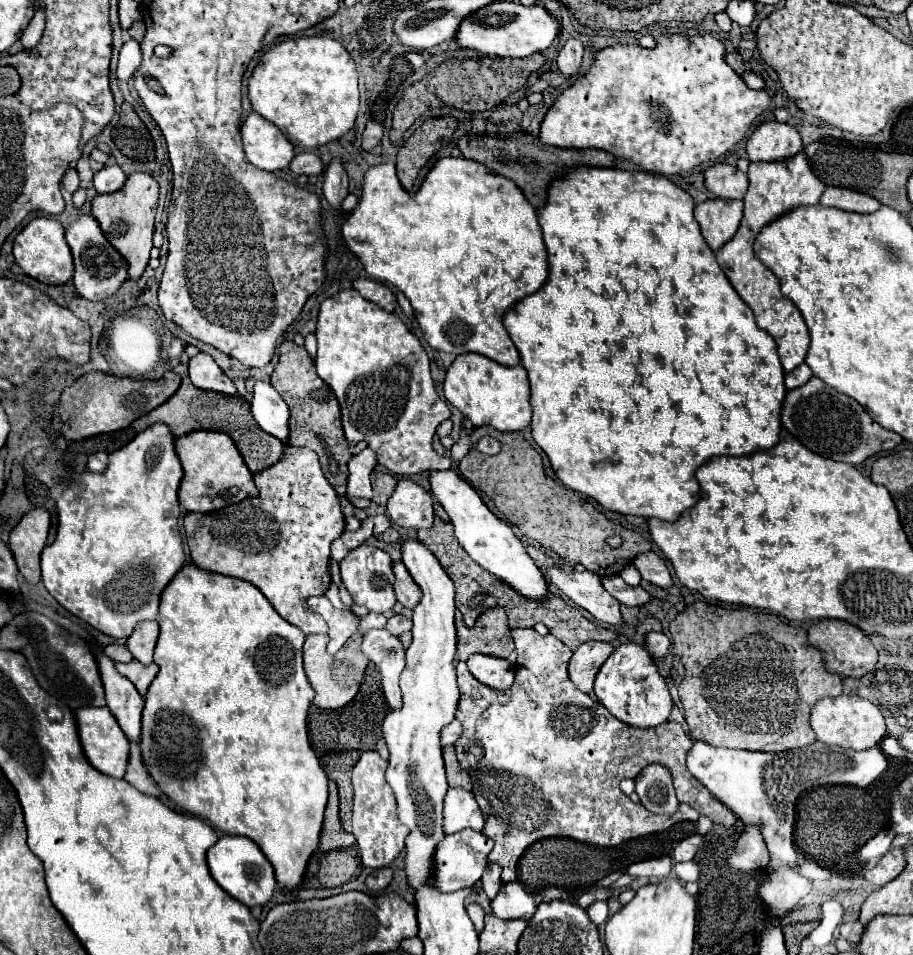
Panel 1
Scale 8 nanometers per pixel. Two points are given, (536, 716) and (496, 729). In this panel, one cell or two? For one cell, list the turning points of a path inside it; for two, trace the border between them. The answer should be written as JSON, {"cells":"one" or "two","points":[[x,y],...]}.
{"cells":"one","points":[[527,725],[497,731]]}

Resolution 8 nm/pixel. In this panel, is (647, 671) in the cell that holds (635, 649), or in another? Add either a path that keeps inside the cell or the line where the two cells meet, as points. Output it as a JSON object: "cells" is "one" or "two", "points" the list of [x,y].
{"cells":"one","points":[[642,669]]}

